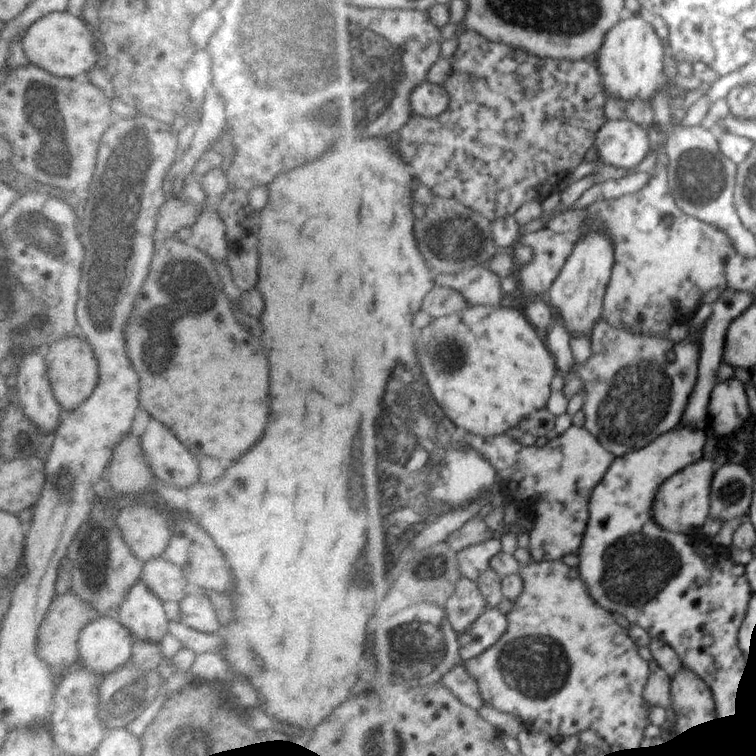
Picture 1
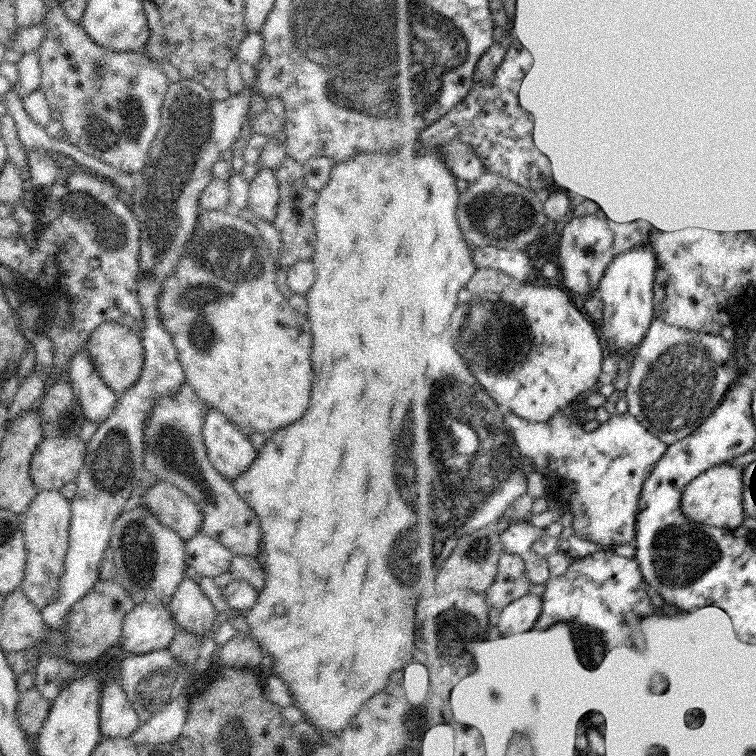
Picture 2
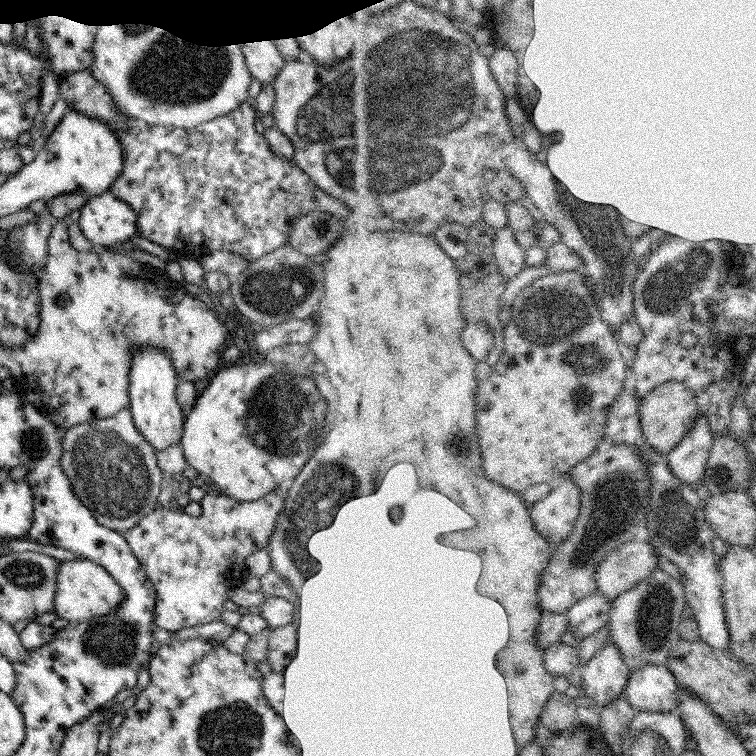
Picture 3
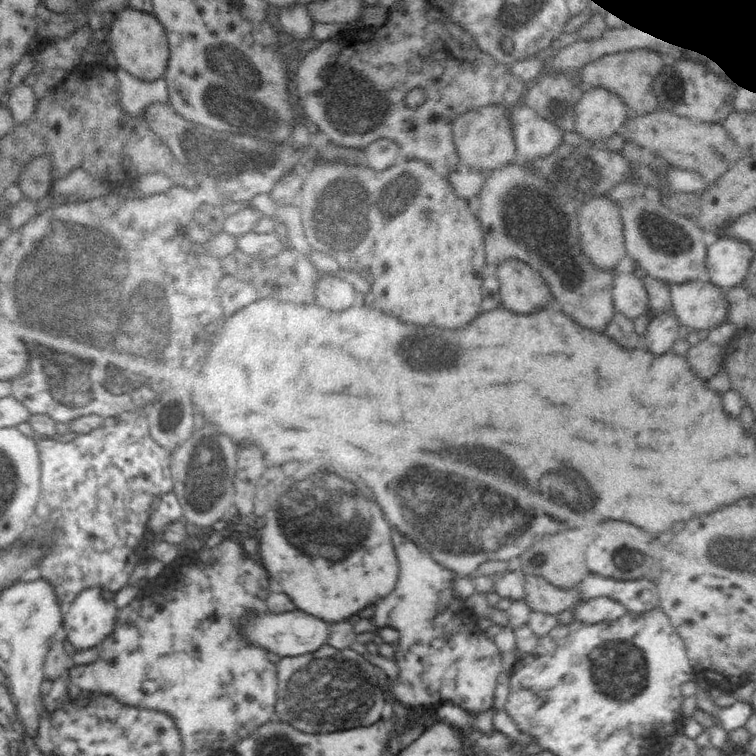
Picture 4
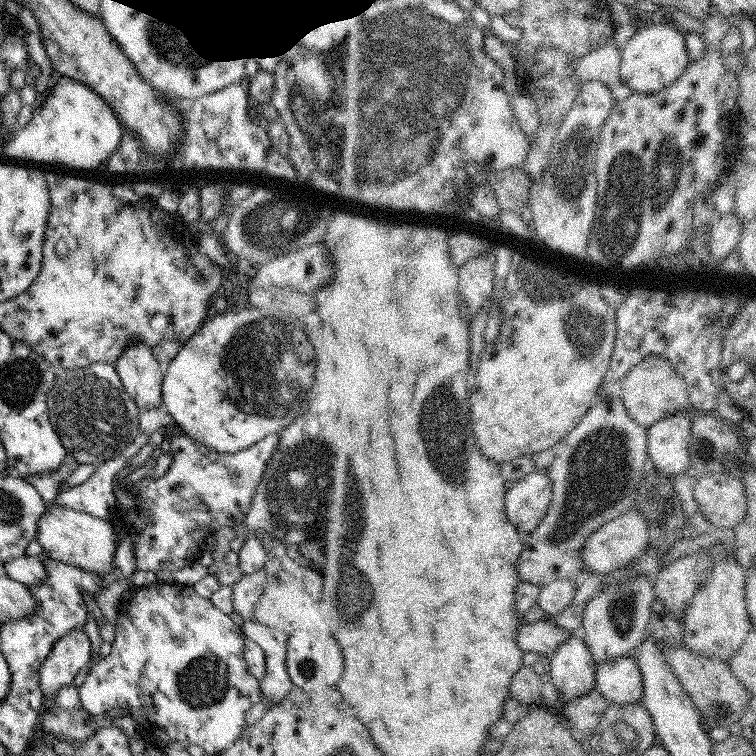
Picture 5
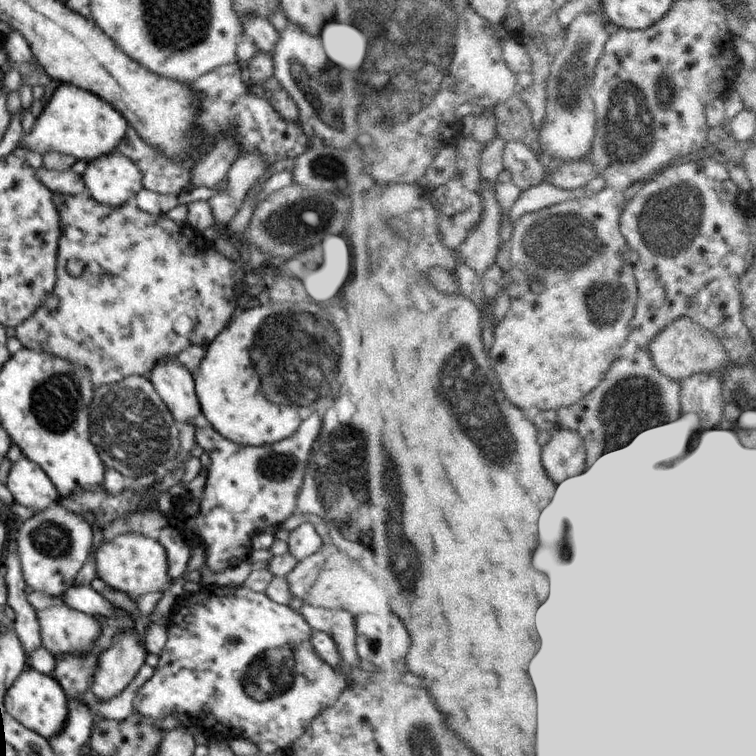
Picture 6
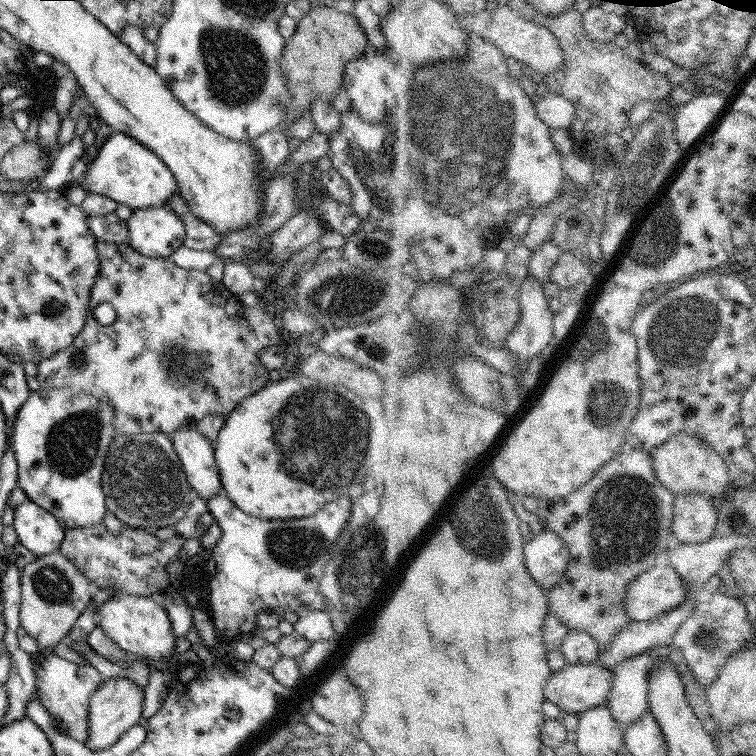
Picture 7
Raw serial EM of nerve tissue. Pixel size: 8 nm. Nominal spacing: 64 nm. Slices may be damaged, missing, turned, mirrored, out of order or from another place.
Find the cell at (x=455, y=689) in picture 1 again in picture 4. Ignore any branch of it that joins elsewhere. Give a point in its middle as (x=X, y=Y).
(x=639, y=594)

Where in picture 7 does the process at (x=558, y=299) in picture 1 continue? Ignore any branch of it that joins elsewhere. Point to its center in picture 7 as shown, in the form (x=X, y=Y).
(x=195, y=452)

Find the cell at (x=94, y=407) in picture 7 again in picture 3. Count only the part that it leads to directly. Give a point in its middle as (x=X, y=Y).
(x=58, y=686)

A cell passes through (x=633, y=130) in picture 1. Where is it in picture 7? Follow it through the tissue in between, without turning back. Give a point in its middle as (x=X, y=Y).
(x=157, y=232)

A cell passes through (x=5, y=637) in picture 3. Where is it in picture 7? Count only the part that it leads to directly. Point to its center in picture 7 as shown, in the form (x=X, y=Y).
(x=66, y=689)

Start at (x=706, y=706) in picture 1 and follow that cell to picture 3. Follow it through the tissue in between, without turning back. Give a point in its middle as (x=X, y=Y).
(x=78, y=754)

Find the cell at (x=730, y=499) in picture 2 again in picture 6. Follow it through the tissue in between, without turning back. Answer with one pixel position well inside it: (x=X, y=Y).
(x=135, y=565)

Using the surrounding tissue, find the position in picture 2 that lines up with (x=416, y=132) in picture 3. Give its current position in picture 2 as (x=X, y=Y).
(x=348, y=64)

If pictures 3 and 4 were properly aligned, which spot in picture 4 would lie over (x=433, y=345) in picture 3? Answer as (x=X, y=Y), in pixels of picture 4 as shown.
(x=322, y=344)

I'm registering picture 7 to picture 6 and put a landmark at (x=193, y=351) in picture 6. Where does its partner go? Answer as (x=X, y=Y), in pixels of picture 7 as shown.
(x=212, y=413)

